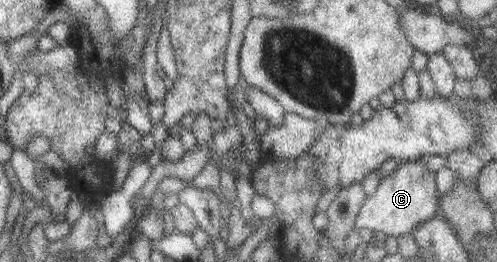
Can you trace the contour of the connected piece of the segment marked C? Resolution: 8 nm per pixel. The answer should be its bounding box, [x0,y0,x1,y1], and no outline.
[353,159,439,238]

